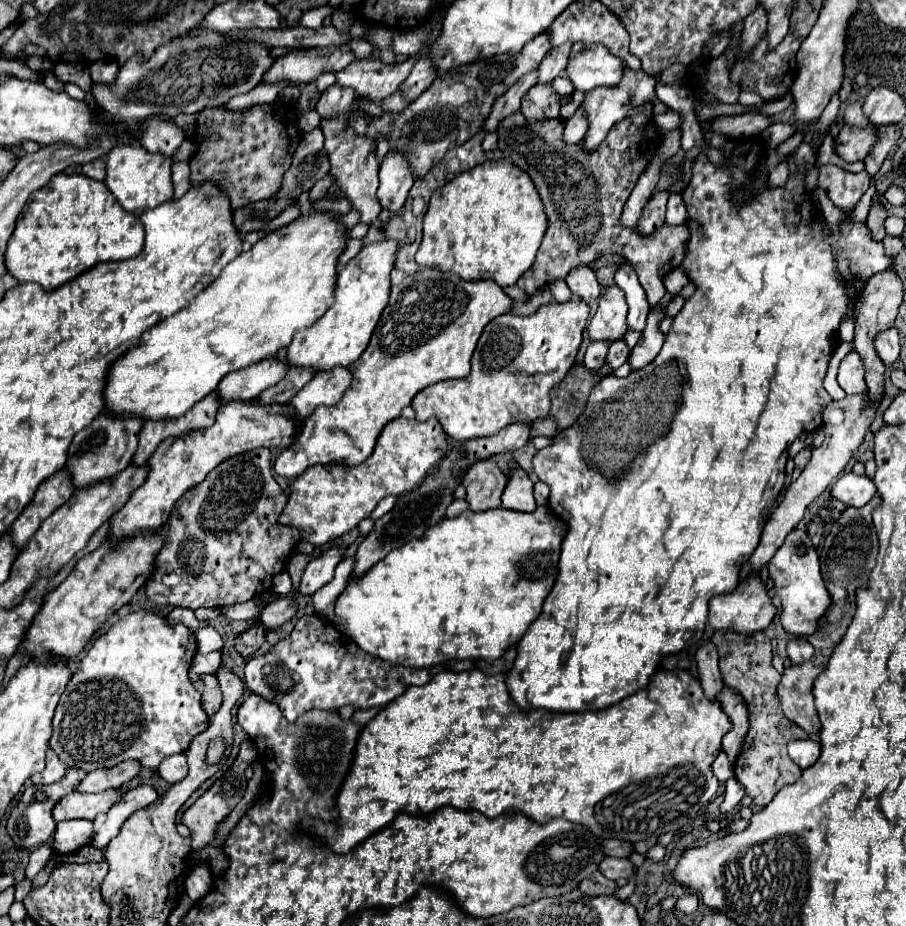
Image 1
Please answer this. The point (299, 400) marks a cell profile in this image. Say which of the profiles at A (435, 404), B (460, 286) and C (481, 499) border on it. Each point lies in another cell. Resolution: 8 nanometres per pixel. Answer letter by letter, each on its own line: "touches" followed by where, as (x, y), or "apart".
A: apart
B: touches (336, 402)
C: apart

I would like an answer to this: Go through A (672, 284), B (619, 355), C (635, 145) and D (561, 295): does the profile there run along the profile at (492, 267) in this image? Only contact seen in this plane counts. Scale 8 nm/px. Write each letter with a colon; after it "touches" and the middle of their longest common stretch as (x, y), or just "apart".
A: apart
B: apart
C: touches (542, 205)
D: apart

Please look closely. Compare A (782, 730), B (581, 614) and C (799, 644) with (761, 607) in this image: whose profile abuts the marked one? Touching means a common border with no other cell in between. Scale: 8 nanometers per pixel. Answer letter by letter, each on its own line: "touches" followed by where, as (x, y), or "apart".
A: touches (738, 631)
B: touches (714, 596)
C: apart

